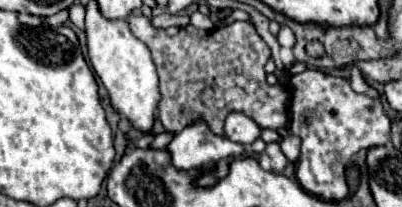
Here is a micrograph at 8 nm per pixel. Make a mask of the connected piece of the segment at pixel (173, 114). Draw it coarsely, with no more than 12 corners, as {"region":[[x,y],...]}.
{"region":[[129,16],[159,74],[159,120],[179,134],[231,112],[287,124],[269,46],[251,22],[167,36]]}

